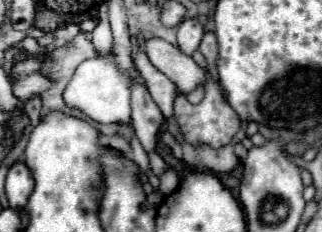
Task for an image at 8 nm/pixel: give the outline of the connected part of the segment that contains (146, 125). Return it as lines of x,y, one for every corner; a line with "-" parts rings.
135,85
133,95
131,95
131,107
133,107
133,129
137,139
141,141
143,149
147,153
155,151
157,139
159,139
159,129
163,123
163,115
155,101
151,99
147,87

